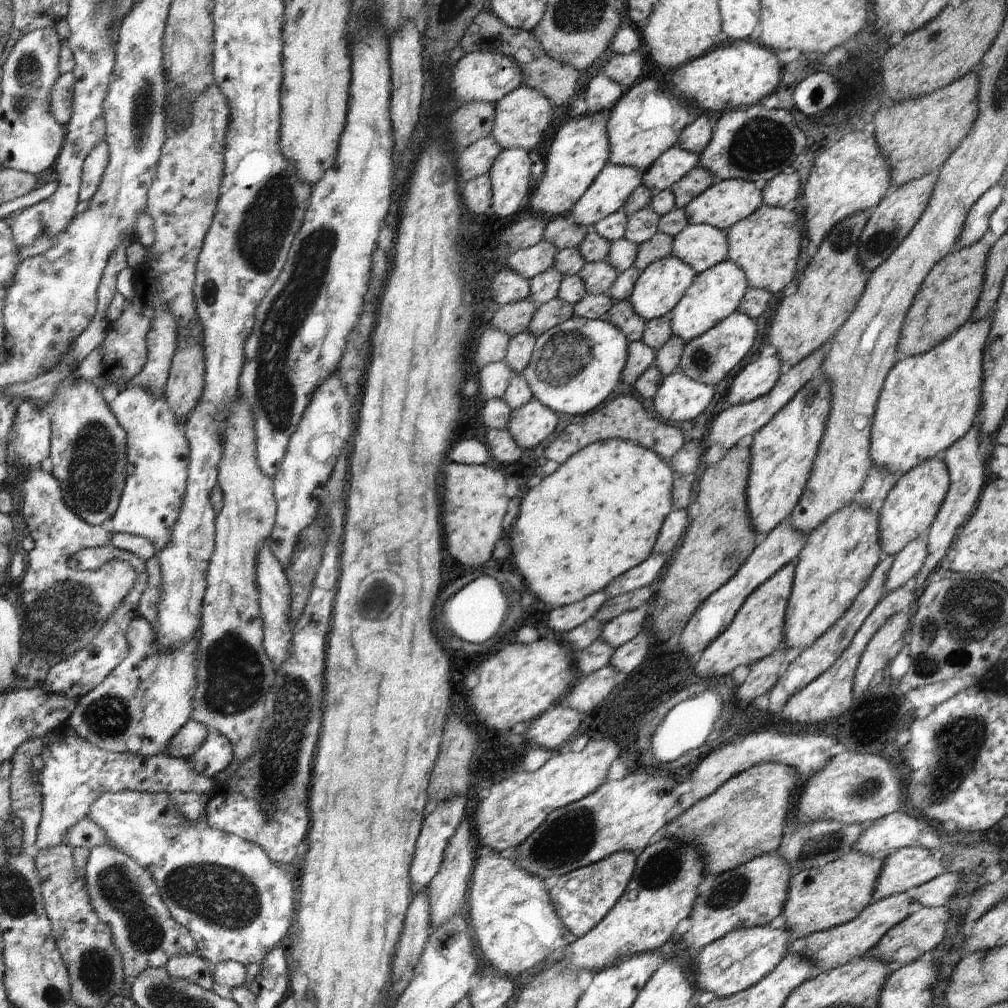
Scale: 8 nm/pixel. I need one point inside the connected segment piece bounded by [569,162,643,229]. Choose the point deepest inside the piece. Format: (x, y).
(612, 186)

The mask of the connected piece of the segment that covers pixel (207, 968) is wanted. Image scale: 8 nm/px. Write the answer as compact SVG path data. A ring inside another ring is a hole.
M183 954L170 957L164 966L170 976L189 980L206 990L213 990L213 966L210 961L198 954Z

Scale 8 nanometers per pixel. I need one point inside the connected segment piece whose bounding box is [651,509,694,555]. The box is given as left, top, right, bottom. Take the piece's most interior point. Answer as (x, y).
(676, 523)

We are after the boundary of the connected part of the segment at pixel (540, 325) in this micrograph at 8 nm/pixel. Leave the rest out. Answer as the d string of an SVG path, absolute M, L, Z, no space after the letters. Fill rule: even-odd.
M560 297L539 306L530 321L528 332L538 338L551 328L566 322L574 314L574 307Z

